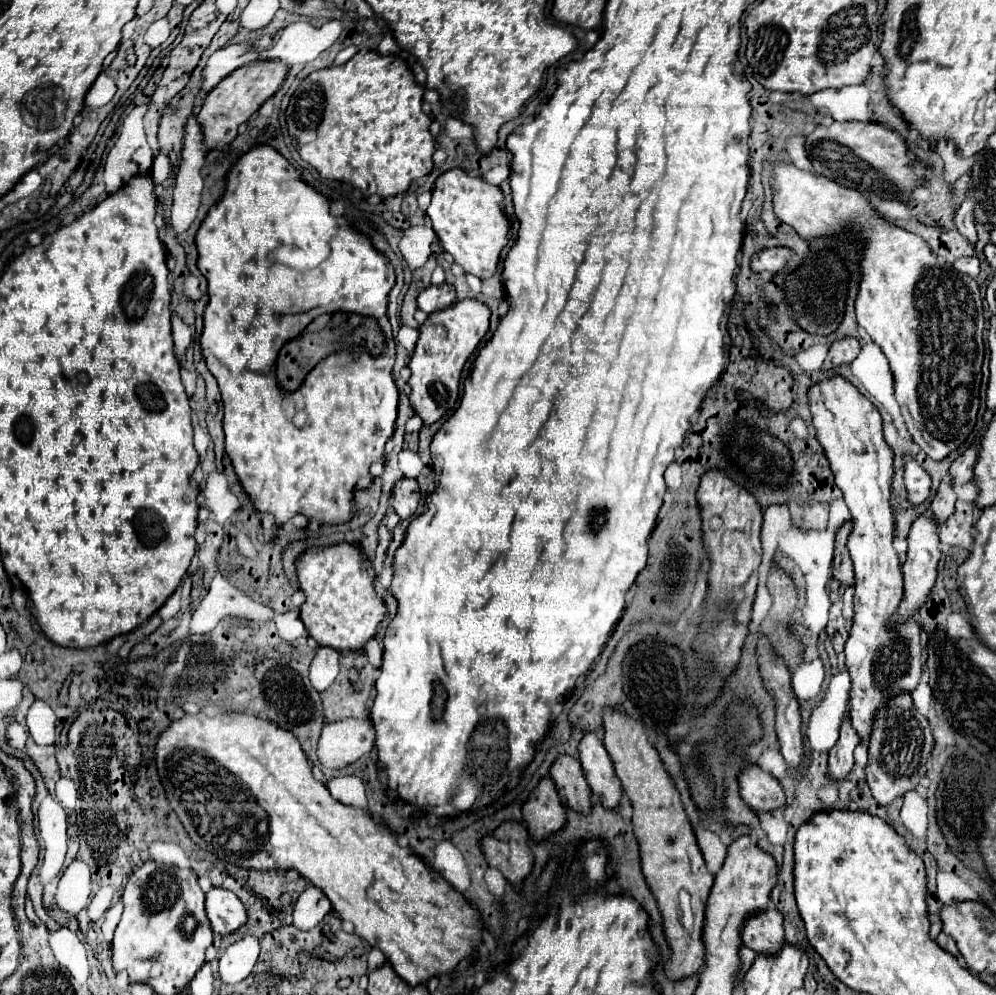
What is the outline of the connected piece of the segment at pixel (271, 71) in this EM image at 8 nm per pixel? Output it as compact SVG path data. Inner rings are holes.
M252 62L234 70L218 86L214 86L204 98L200 112L196 114L196 122L202 128L206 148L208 150L226 148L238 136L238 124L244 124L254 112L258 112L260 106L278 92L284 78L286 66L282 66L282 62Z

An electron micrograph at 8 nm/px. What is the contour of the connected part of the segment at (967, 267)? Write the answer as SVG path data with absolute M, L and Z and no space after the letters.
M970 256L970 258L958 258L958 260L954 262L954 268L956 268L958 272L962 272L962 274L968 274L968 276L976 278L978 272L980 272L980 262L978 262L976 256Z

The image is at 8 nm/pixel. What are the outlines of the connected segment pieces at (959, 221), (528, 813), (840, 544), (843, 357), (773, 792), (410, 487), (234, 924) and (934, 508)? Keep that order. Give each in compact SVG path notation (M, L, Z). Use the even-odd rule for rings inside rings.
M968 196L968 200L962 202L962 206L956 210L956 216L954 216L954 224L956 224L958 232L970 244L978 242L978 234L976 234L976 226L974 226L974 216L972 216L976 204L978 204L978 200L972 200L972 196Z
M550 778L540 780L540 784L530 794L530 798L524 802L522 814L528 832L536 842L550 838L566 824L564 804Z
M846 522L838 534L836 534L836 546L834 546L834 562L832 562L832 576L842 586L854 586L854 570L852 570L852 558L848 554L846 542L852 532L852 522Z
M844 338L844 340L838 340L830 346L828 350L828 356L822 364L822 370L830 370L830 368L838 368L838 366L844 366L844 364L850 364L860 352L860 342L856 338Z
M756 764L744 766L738 772L738 784L740 796L752 810L776 810L786 804L780 782Z
M402 478L400 482L396 482L392 506L394 506L394 510L396 510L400 520L410 518L416 512L418 502L420 502L420 488L418 488L416 480Z
M212 888L206 894L206 916L216 936L232 934L246 924L244 904L234 892L222 888Z
M944 478L930 504L934 522L942 524L944 520L948 520L954 514L954 502L956 502L956 494L954 494L954 488L950 486L950 478Z

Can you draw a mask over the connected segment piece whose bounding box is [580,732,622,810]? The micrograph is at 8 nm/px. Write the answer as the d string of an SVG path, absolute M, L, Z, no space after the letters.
M588 732L580 742L580 764L584 768L586 782L590 784L592 792L600 798L606 810L614 810L622 798L620 780L614 774L612 760L602 744L602 740Z

